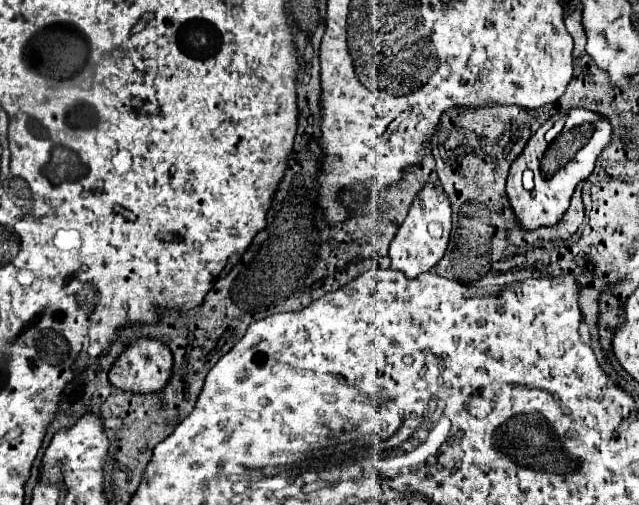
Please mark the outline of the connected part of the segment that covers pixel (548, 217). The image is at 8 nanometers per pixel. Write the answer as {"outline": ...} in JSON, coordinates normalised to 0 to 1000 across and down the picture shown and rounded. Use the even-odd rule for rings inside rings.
{"outline":[[[895,214],[892,226],[889,226],[886,246],[883,246],[883,261],[889,261],[892,253],[901,253],[901,250],[914,250],[920,261],[926,261],[926,269],[901,301],[901,309],[898,309],[895,321],[889,321],[883,333],[876,333],[864,349],[854,349],[848,341],[845,325],[848,325],[851,301],[858,293],[858,281],[851,273],[851,261],[858,261],[861,250],[864,250],[864,238],[858,238],[854,246],[848,246],[839,257],[839,265],[826,277],[820,301],[804,317],[804,325],[798,333],[798,345],[795,345],[792,384],[798,392],[798,404],[801,404],[804,424],[811,428],[811,440],[814,440],[814,448],[820,455],[836,455],[836,451],[845,451],[845,448],[864,448],[864,444],[870,444],[883,428],[883,420],[889,416],[892,392],[895,392],[901,368],[926,349],[930,329],[933,329],[939,305],[958,285],[958,246],[955,246],[955,238],[948,230],[942,230],[936,222],[926,222],[926,218],[917,218],[917,214]],[[820,337],[833,337],[836,341],[836,372],[833,376],[820,376],[820,368],[817,368],[817,345],[820,345]]]}

